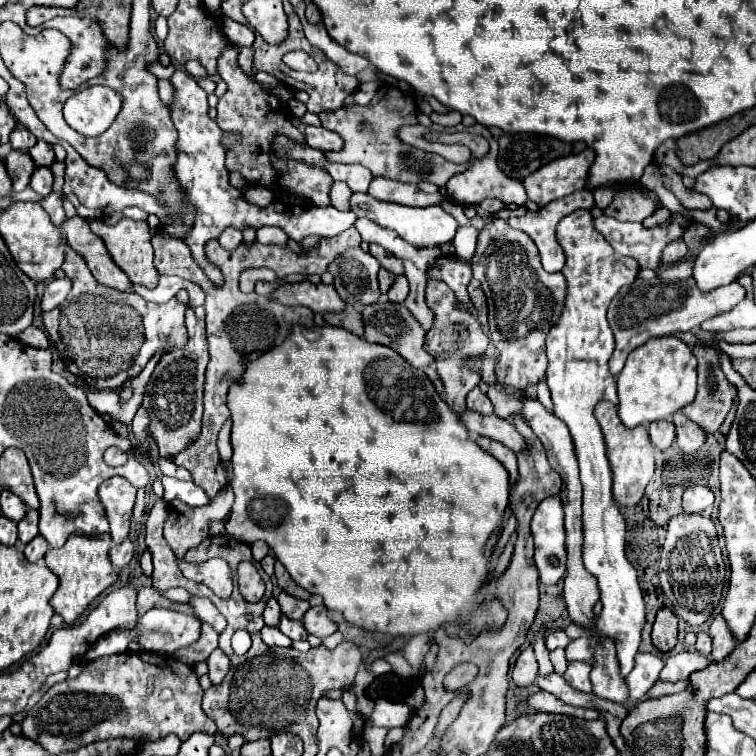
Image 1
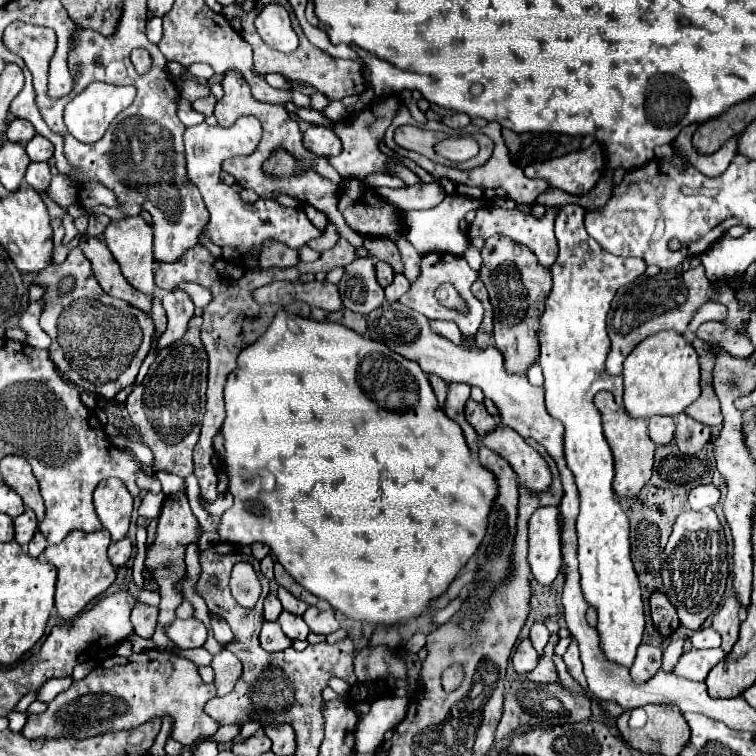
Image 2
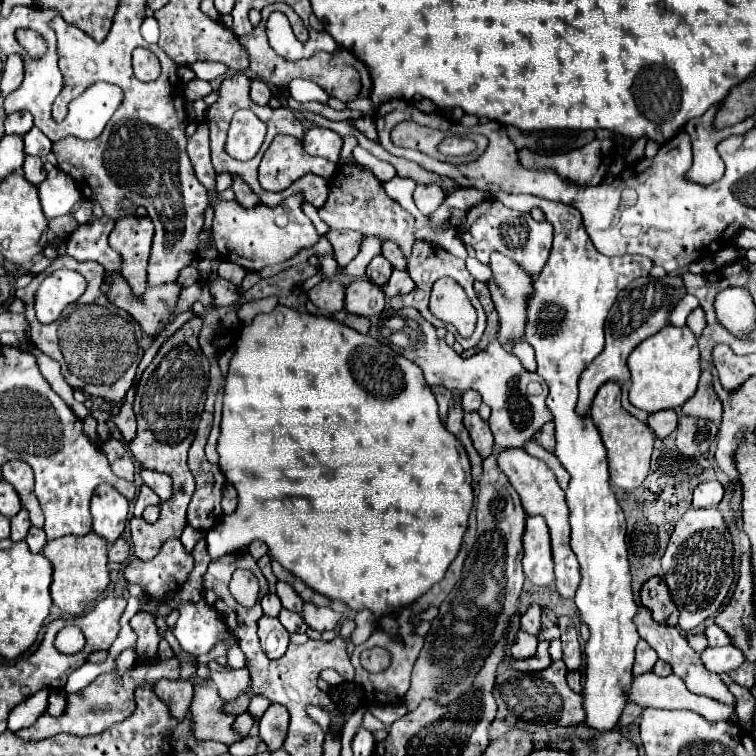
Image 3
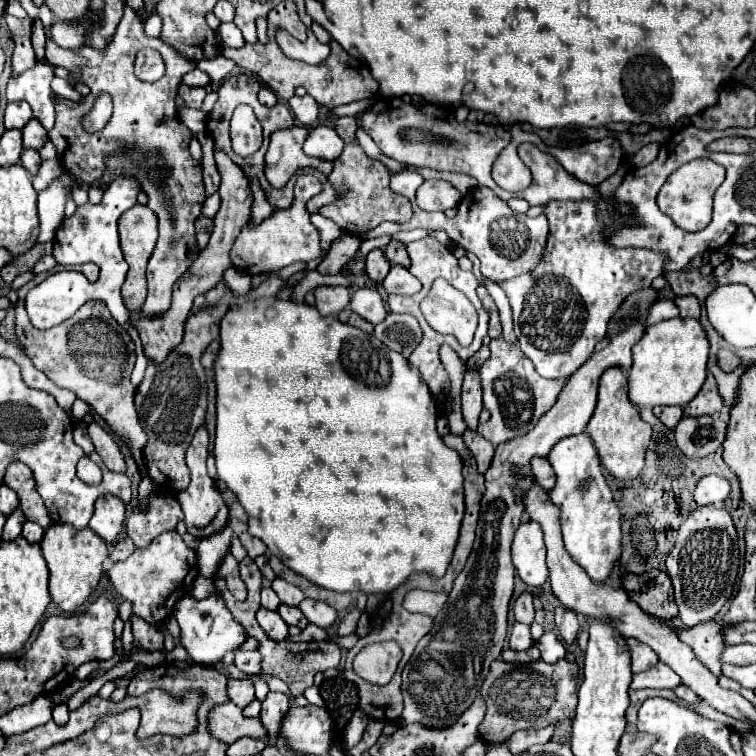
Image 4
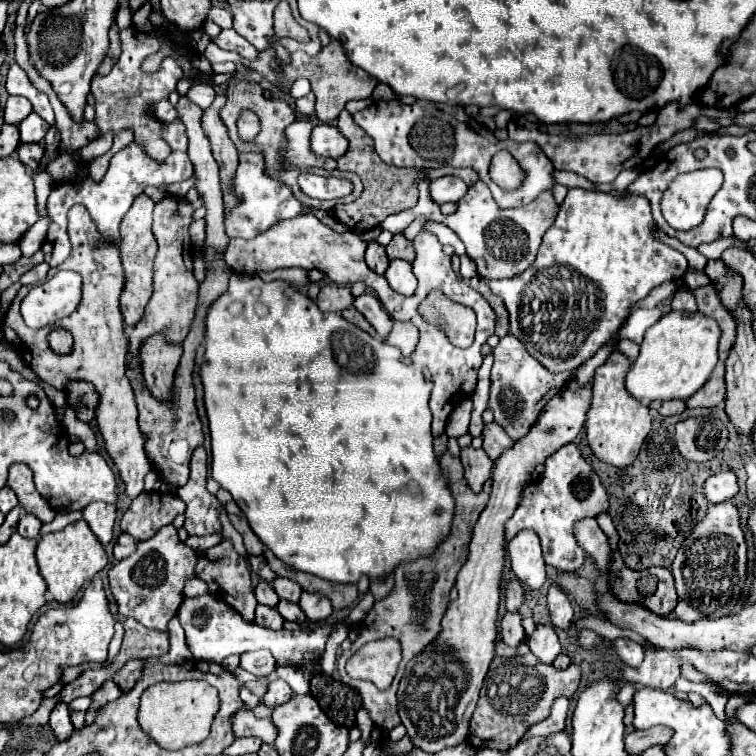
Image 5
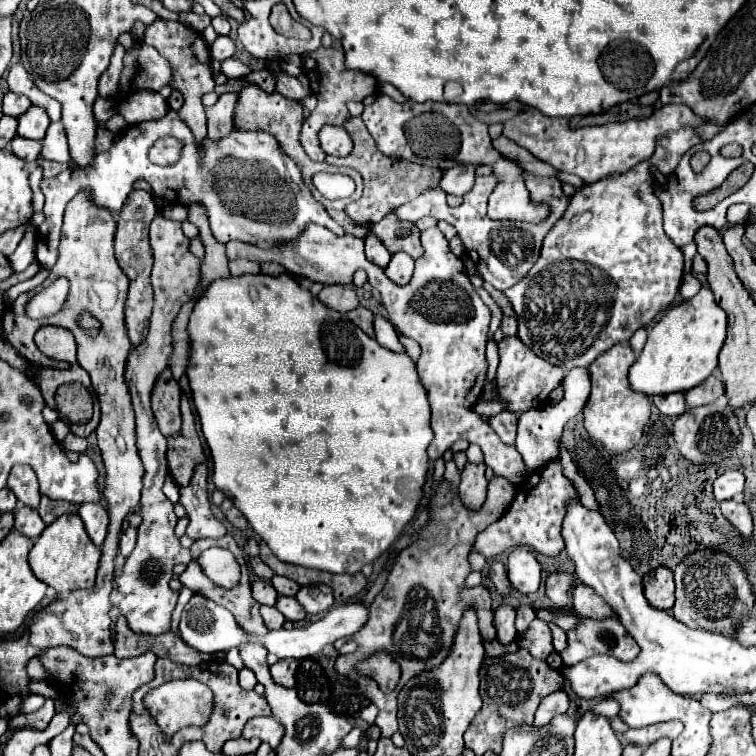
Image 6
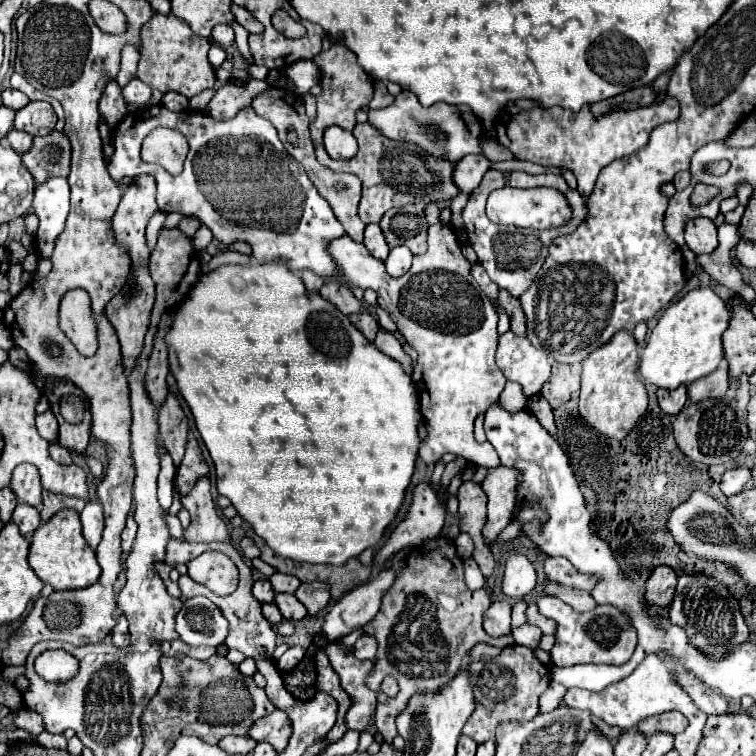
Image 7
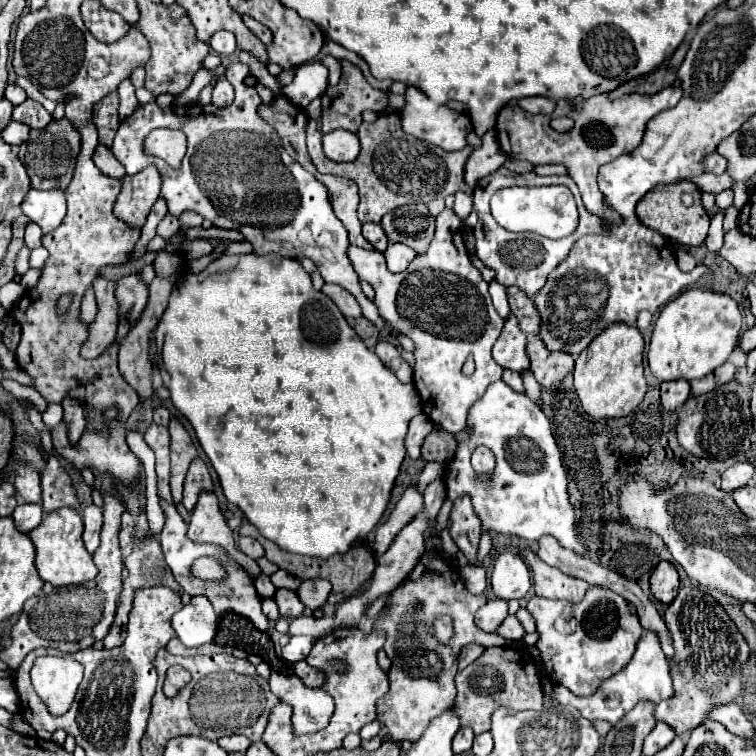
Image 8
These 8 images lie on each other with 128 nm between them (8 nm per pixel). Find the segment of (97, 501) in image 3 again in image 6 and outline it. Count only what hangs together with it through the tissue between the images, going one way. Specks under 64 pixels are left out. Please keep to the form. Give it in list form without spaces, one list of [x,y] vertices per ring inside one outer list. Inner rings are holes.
[[[82,504],[78,510],[88,536],[96,546],[102,546],[108,532],[108,510],[102,504]]]

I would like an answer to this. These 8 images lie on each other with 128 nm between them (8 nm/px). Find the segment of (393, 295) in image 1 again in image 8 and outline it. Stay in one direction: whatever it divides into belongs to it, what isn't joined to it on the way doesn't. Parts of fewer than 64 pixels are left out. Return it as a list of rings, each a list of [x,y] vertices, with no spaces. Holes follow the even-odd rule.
[[[390,244],[384,256],[390,272],[404,272],[414,260],[416,252],[412,252],[412,248],[408,248],[406,244]]]

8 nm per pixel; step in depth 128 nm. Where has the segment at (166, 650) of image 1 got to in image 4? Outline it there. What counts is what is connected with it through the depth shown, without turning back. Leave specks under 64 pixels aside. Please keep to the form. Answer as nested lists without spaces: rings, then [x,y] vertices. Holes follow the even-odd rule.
[[[186,594],[178,600],[172,614],[180,624],[180,644],[186,648],[196,664],[212,666],[220,662],[226,652],[234,652],[246,640],[244,628],[232,618],[230,610],[224,606],[224,600],[218,594],[212,594],[204,600],[196,600]]]

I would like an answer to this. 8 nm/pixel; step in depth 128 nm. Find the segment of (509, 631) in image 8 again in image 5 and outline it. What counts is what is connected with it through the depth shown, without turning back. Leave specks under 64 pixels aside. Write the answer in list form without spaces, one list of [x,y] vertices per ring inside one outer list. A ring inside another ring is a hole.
[[[536,626],[534,634],[526,638],[526,644],[530,646],[532,654],[536,654],[544,664],[552,664],[554,658],[562,652],[554,626]]]

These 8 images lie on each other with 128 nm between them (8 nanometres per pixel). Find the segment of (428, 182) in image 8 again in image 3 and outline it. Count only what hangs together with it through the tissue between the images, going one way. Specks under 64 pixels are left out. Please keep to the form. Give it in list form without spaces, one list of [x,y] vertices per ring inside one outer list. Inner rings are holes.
[[[340,164],[336,176],[330,180],[330,198],[318,210],[322,222],[332,230],[356,230],[362,236],[378,236],[382,240],[392,240],[400,246],[406,258],[412,254],[414,244],[414,216],[406,212],[396,200],[388,198],[382,182],[360,164]]]

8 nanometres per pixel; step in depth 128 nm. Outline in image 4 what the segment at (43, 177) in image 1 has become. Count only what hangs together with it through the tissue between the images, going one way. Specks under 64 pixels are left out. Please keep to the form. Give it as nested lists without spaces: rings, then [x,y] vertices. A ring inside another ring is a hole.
[[[24,150],[24,152],[22,152],[20,162],[22,162],[22,166],[24,166],[32,176],[34,176],[34,174],[38,174],[38,168],[40,168],[40,164],[42,164],[40,154],[38,154],[36,150]]]

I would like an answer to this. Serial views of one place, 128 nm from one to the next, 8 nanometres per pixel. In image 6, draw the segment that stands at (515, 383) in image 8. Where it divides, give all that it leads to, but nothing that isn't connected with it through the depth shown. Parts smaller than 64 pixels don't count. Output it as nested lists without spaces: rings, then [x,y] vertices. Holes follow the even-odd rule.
[[[478,400],[478,402],[476,402],[476,412],[478,412],[480,416],[488,416],[488,418],[500,414],[504,408],[506,408],[506,406],[504,406],[504,402],[500,402],[500,400],[492,400],[492,402]]]

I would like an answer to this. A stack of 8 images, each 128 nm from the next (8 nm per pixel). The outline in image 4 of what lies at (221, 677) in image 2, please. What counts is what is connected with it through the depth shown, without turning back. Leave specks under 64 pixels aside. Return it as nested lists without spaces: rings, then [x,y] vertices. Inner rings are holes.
[[[228,680],[228,698],[238,704],[240,708],[246,708],[252,700],[256,699],[254,684],[250,680]]]

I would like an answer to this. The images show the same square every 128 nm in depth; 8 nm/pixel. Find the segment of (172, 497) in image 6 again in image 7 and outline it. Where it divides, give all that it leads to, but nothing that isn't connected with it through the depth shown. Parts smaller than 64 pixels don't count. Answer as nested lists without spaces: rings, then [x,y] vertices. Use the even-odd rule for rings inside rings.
[[[166,452],[162,456],[162,470],[160,470],[160,476],[158,476],[158,500],[160,500],[160,506],[164,510],[168,510],[170,504],[172,504],[174,476],[176,476],[176,468],[174,468],[174,462],[172,462],[170,454]]]

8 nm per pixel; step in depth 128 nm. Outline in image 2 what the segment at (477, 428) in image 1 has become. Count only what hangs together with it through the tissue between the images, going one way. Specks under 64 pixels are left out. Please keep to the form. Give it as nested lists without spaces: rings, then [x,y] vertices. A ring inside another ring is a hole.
[[[498,424],[492,432],[480,438],[480,444],[498,452],[512,464],[518,474],[518,484],[528,486],[534,492],[540,492],[550,486],[552,476],[548,464],[534,448],[524,442],[524,438],[516,430]]]

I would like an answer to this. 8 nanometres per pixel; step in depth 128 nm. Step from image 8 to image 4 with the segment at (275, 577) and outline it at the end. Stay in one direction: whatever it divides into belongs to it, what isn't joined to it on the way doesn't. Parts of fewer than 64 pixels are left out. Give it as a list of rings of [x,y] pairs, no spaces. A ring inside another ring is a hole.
[[[276,578],[276,580],[272,582],[272,588],[274,588],[274,592],[278,594],[278,598],[280,598],[282,604],[300,606],[300,602],[304,600],[302,590],[300,590],[298,586],[294,586],[294,584],[288,584],[288,582],[282,580],[282,578]]]

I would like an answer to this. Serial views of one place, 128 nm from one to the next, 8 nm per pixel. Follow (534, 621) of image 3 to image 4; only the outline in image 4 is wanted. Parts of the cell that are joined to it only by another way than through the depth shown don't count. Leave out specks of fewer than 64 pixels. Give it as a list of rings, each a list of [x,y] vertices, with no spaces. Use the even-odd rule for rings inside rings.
[[[530,592],[520,594],[520,598],[514,602],[514,616],[516,616],[516,622],[528,624],[528,626],[534,622],[534,604],[532,604]]]

